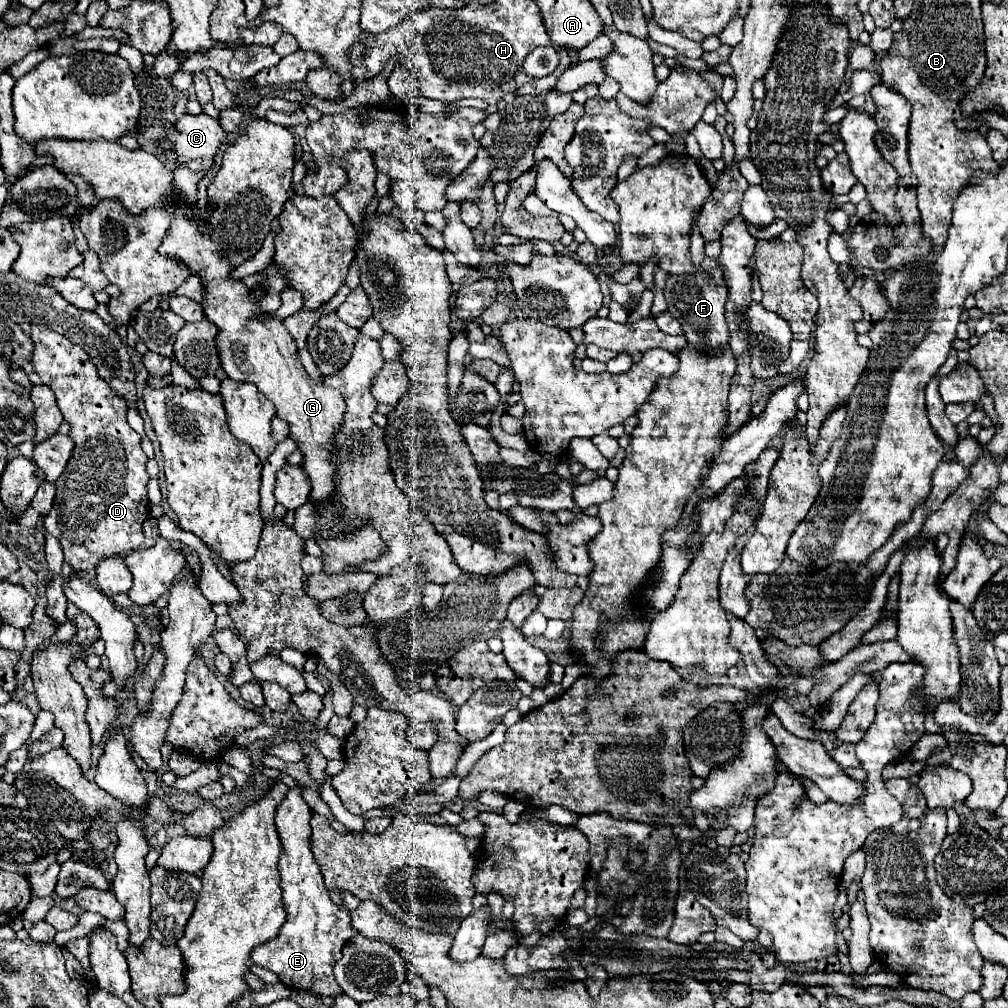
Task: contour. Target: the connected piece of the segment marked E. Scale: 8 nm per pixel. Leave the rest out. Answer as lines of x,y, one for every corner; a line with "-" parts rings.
290,788
286,798
276,808
276,830
282,840
282,858
280,858
280,876
284,888
284,908
286,922
280,928
278,936
260,944
252,952
252,962
278,974
280,982
294,990
306,990
312,994
336,996
342,990
334,980
334,964
342,958
344,944
356,934
350,926
350,912
340,910
332,900
330,892
324,886
320,868
310,850
312,844
312,820
314,812
302,798
300,788

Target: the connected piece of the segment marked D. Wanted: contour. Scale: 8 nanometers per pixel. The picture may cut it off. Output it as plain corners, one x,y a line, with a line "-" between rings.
43,324
32,325
30,338
34,342
34,352
30,364
44,384
48,384
58,400
58,408
64,420
70,424
70,436
74,440
72,456
66,464
66,470
56,480
56,500
52,510
44,516
44,528
56,536
64,548
64,560
72,564
78,572
92,570
98,562
110,556
126,556
128,552
140,548
144,542
142,524
148,520
148,472
146,472
146,454
140,448
140,436
126,422
126,402
110,388
104,386
96,366
90,362
88,354
65,336
46,328

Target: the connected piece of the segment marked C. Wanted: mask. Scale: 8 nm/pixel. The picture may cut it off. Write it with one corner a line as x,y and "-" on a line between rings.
208,114
182,116
168,138
178,160
190,170
208,170
220,148
228,144
228,134

